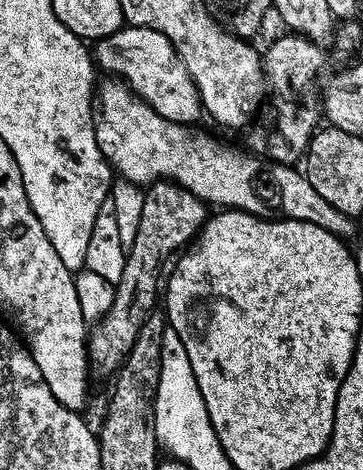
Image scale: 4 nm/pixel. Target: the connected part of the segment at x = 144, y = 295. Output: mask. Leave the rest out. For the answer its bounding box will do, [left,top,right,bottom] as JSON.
[87,180,207,373]

